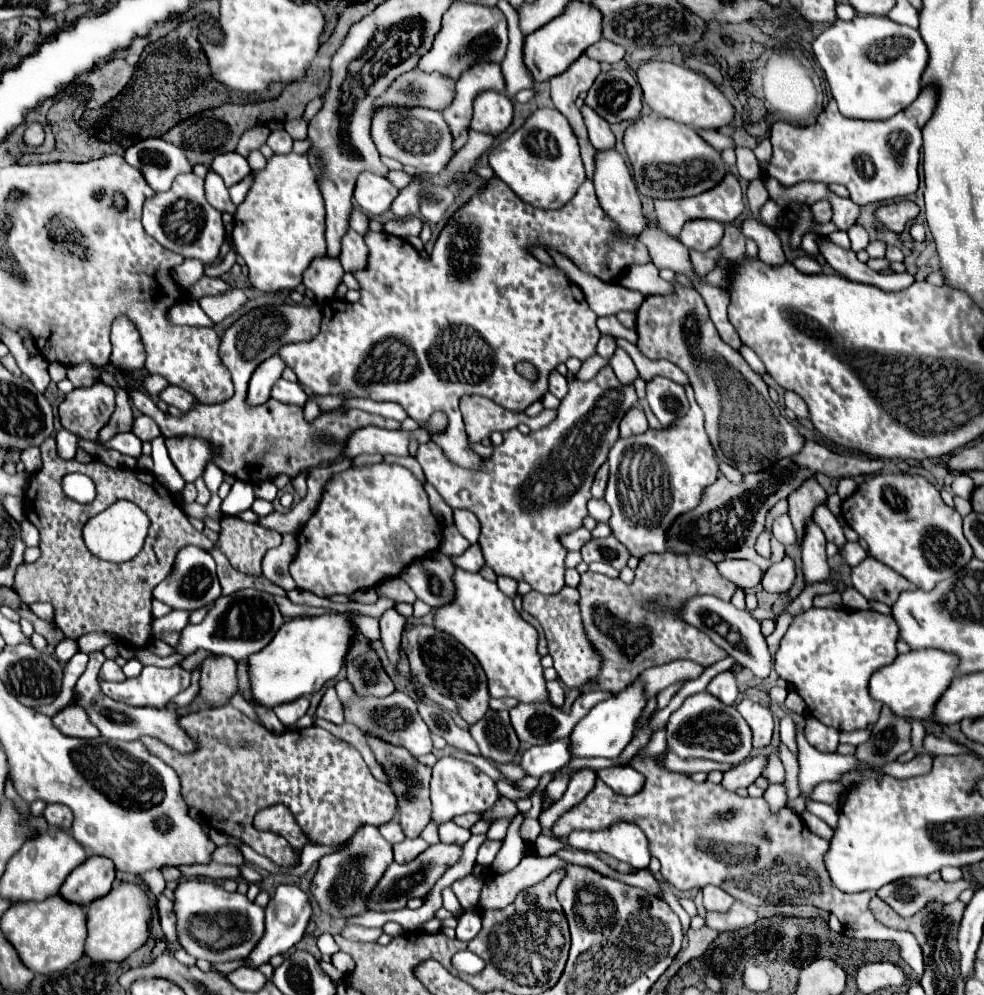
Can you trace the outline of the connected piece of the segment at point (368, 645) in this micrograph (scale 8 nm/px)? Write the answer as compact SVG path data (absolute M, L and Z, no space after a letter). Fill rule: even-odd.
M356 628L356 640L352 640L352 648L348 648L348 656L344 658L346 680L352 684L356 696L388 696L396 688L386 674L372 642Z

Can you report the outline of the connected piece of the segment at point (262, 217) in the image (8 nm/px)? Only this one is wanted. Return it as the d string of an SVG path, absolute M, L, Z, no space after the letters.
M306 154L272 156L268 166L254 172L254 184L234 214L232 240L250 270L250 282L262 292L294 290L302 272L316 256L326 254L324 200Z

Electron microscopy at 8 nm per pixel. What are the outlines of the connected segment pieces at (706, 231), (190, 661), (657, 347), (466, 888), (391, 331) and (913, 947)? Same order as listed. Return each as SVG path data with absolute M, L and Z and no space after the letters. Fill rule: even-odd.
M688 220L680 232L680 242L688 248L696 248L706 252L720 244L724 232L724 224L714 220Z
M203 649L197 650L196 652L185 657L181 666L184 668L184 670L192 671L197 666L201 666L204 660L211 655L212 653L210 651Z
M676 286L676 294L648 296L636 312L636 332L636 346L644 356L670 360L688 374L720 462L748 474L760 472L782 456L794 456L804 448L806 438L782 416L778 404L770 400L768 384L762 376L746 364L738 350L720 340L706 304L694 288Z
M470 874L462 879L456 880L451 885L451 889L465 910L473 910L478 904L482 884L484 882L480 878Z
M494 176L448 218L428 260L422 260L406 240L368 230L364 234L370 252L368 264L360 272L352 272L360 284L360 300L346 302L342 298L330 298L322 302L320 334L308 342L286 344L280 348L280 356L296 372L298 382L314 394L348 392L358 398L398 402L418 424L426 424L434 412L444 412L448 426L442 434L432 434L434 444L442 448L452 464L480 470L484 468L484 458L470 450L458 408L460 398L476 394L494 400L502 408L526 410L546 394L550 370L572 356L586 360L596 352L594 348L600 340L596 328L598 316L590 310L582 290L550 274L550 266L536 260L530 248L552 248L570 258L582 272L614 284L632 264L648 264L652 260L640 240L614 240L612 228L614 224L604 216L590 180L580 186L564 208L536 210L518 200L508 184ZM462 250L474 250L474 256L462 256ZM518 362L530 362L538 370L538 378L532 382L518 374Z
M636 758L632 762L632 768L640 770L646 776L644 788L634 796L622 796L616 794L608 784L604 784L600 778L596 778L596 788L588 792L588 796L576 804L576 808L570 808L556 820L556 824L550 828L552 836L564 840L572 830L600 830L608 828L620 820L628 820L644 832L648 840L650 854L656 856L662 864L662 876L666 882L676 886L678 890L686 892L690 888L704 888L706 884L714 884L724 888L728 894L732 894L736 900L742 900L752 906L760 904L810 904L822 910L828 910L836 914L836 918L842 922L844 936L856 938L856 940L892 940L900 948L902 960L918 974L922 976L924 964L922 964L922 952L916 942L916 938L910 932L902 932L896 928L888 928L878 924L874 914L868 908L870 898L874 892L862 892L862 894L844 894L840 892L832 882L824 868L824 854L828 850L828 842L816 834L812 834L802 818L794 814L790 808L782 808L776 816L770 814L768 804L764 798L740 798L734 792L728 792L720 788L718 784L696 784L682 772L670 772L656 764L656 758ZM726 808L736 808L736 816L732 820L718 820L716 814L724 812Z

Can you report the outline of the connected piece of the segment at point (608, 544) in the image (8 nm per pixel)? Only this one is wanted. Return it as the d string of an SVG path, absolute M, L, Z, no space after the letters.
M608 536L608 538L592 538L590 542L586 542L582 546L582 558L588 564L608 562L616 570L622 570L630 560L630 552L628 548L624 548L624 544L618 544L614 536Z

